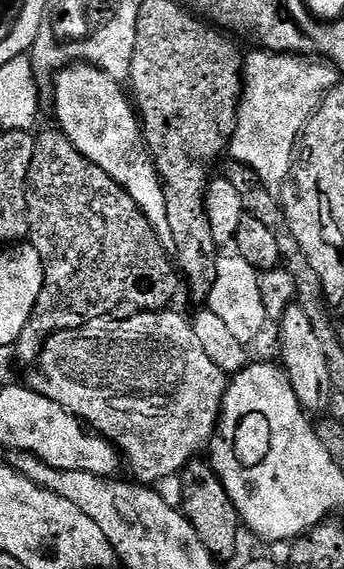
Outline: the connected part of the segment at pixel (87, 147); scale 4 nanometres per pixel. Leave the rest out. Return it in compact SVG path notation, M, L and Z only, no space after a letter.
M71 64L55 77L50 96L56 109L55 125L60 133L68 137L70 144L74 144L86 160L98 164L110 180L126 191L130 200L134 200L134 204L138 204L140 211L148 217L148 223L153 228L163 227L166 212L164 186L144 144L140 119L125 87L96 66Z

